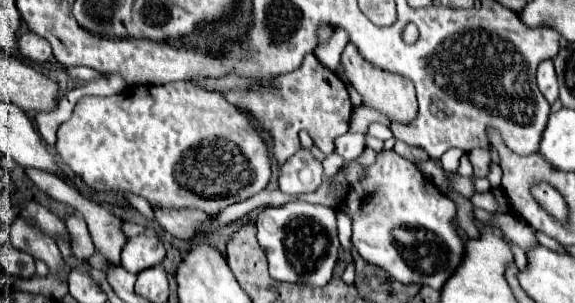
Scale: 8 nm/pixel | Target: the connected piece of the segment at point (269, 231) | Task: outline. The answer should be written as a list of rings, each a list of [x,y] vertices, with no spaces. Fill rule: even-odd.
[[[290,201],[282,207],[264,207],[256,219],[258,241],[270,263],[270,277],[284,283],[302,283],[324,287],[332,279],[334,265],[340,257],[336,211],[306,201]]]

